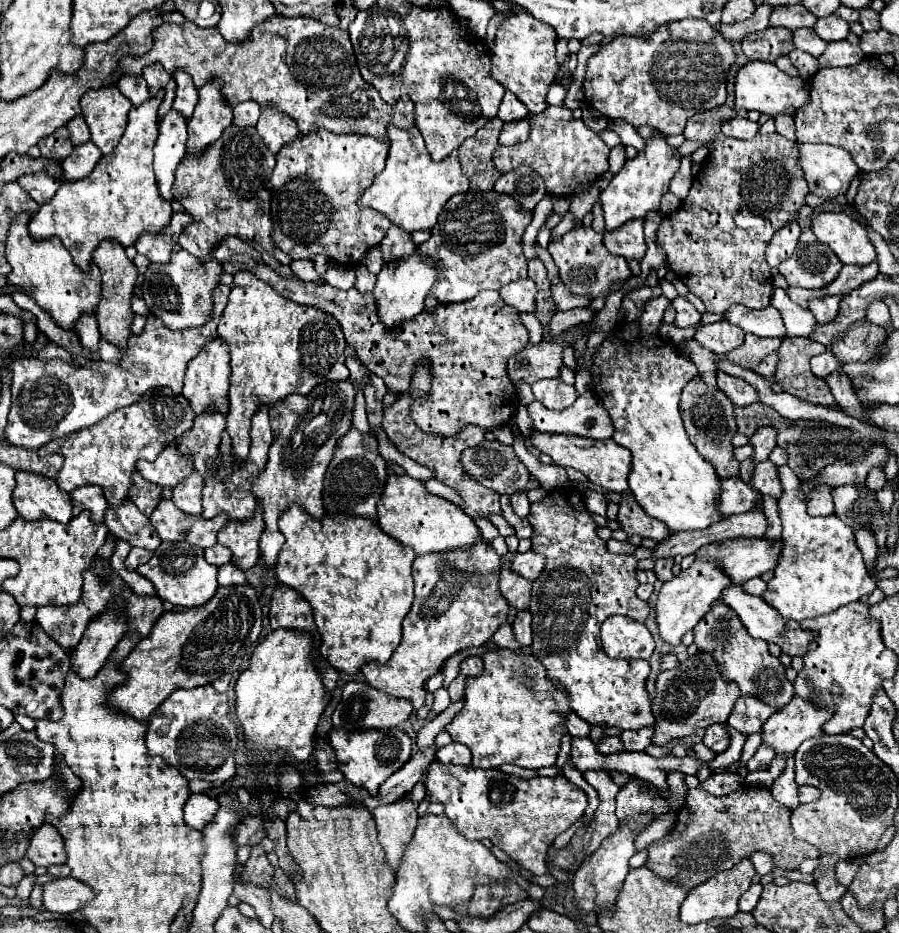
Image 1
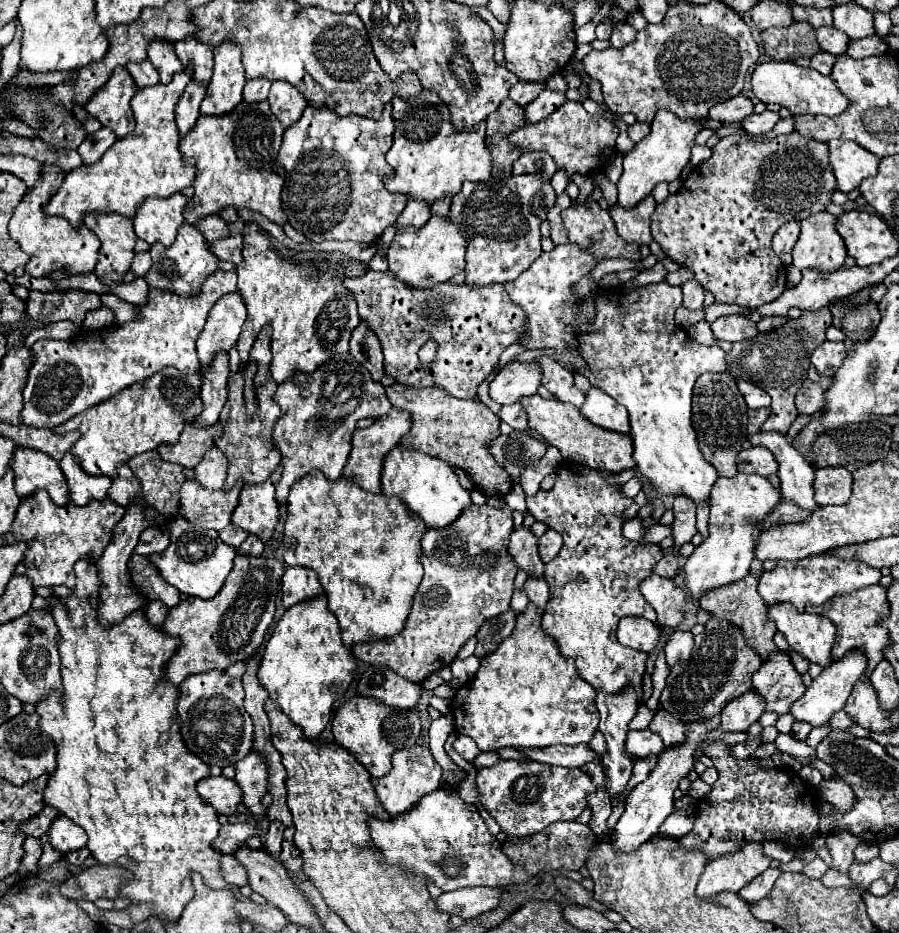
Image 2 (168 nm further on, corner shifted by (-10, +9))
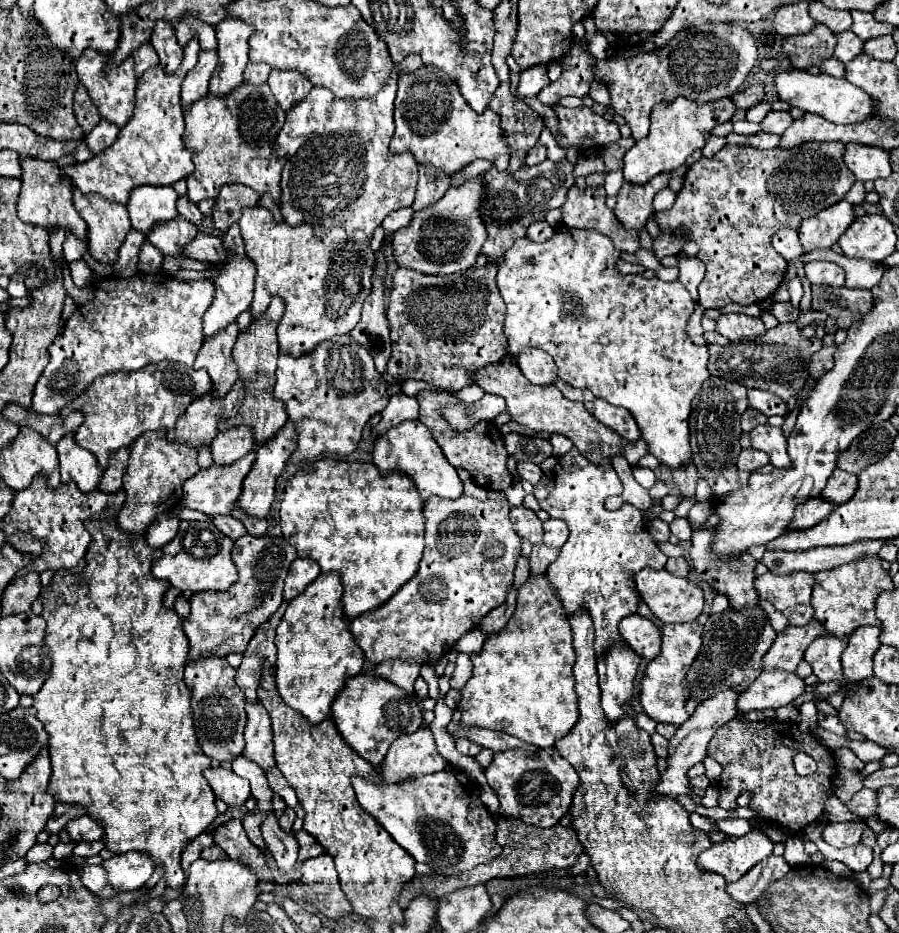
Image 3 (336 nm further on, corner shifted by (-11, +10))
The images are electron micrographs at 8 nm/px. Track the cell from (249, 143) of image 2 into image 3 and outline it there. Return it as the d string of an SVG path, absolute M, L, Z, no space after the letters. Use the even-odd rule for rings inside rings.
M247 85L229 93L229 97L203 97L195 101L185 113L183 143L191 149L195 171L187 177L187 199L201 203L203 199L217 197L223 185L243 183L261 197L271 193L275 203L281 201L281 169L283 159L275 155L277 133L285 123L285 113L273 99L269 85Z

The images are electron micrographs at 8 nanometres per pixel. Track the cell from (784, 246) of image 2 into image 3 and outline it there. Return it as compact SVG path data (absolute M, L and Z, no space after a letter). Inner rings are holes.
M781 227L775 235L773 235L773 249L785 257L787 261L793 257L799 257L803 253L803 247L799 243L797 237L797 229L789 229L789 227Z

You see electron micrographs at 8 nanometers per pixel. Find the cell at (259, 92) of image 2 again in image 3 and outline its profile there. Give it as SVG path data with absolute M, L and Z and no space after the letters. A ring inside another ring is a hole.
M249 63L245 69L245 83L249 85L261 85L267 83L271 73L271 67L265 63Z

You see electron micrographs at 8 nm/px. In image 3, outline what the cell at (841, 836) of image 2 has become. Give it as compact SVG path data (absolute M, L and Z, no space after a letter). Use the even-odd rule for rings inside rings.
M845 821L845 823L829 823L825 829L823 829L823 839L837 847L837 849L843 849L843 847L853 847L853 845L859 845L861 841L861 835L865 833L867 825L863 821Z

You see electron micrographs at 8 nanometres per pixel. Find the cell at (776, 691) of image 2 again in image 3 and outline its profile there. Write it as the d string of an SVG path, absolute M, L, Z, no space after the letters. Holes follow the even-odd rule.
M815 619L811 623L807 623L805 627L791 627L789 625L783 633L777 635L775 643L765 653L763 669L783 669L783 671L795 673L809 643L815 637L825 635L825 633L827 633L825 627L821 627L819 621L815 621Z

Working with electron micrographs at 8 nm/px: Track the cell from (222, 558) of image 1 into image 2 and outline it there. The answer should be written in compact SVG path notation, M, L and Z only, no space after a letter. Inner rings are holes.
M228 524L228 526L222 528L218 534L220 534L220 540L222 540L222 542L228 542L228 544L234 546L234 548L238 548L238 546L246 540L246 536L248 536L246 530L236 528L234 524Z

